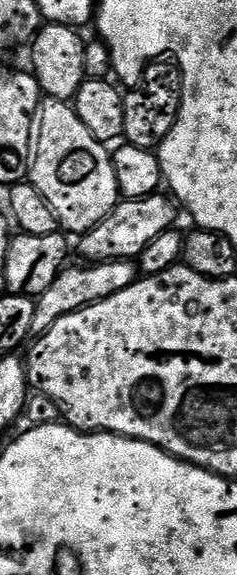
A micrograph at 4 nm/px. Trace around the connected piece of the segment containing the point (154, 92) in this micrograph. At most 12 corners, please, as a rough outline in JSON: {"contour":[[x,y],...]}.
{"contour":[[152,62],[123,96],[123,139],[155,151],[179,116],[183,72]]}

